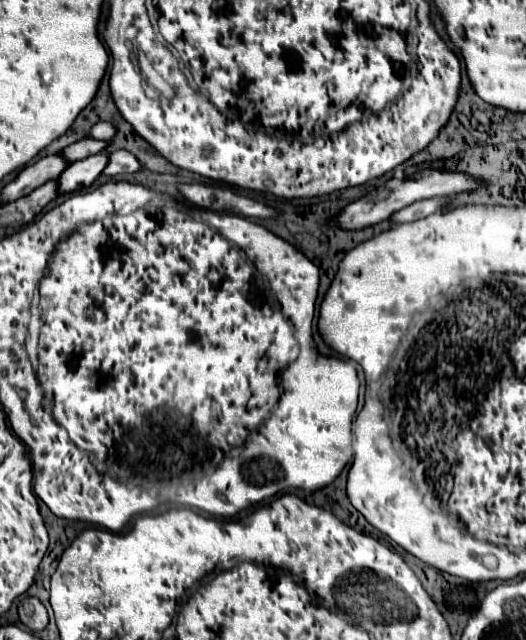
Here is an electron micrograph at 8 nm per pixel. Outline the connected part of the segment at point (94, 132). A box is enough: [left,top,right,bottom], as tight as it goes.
[88,123,114,141]

